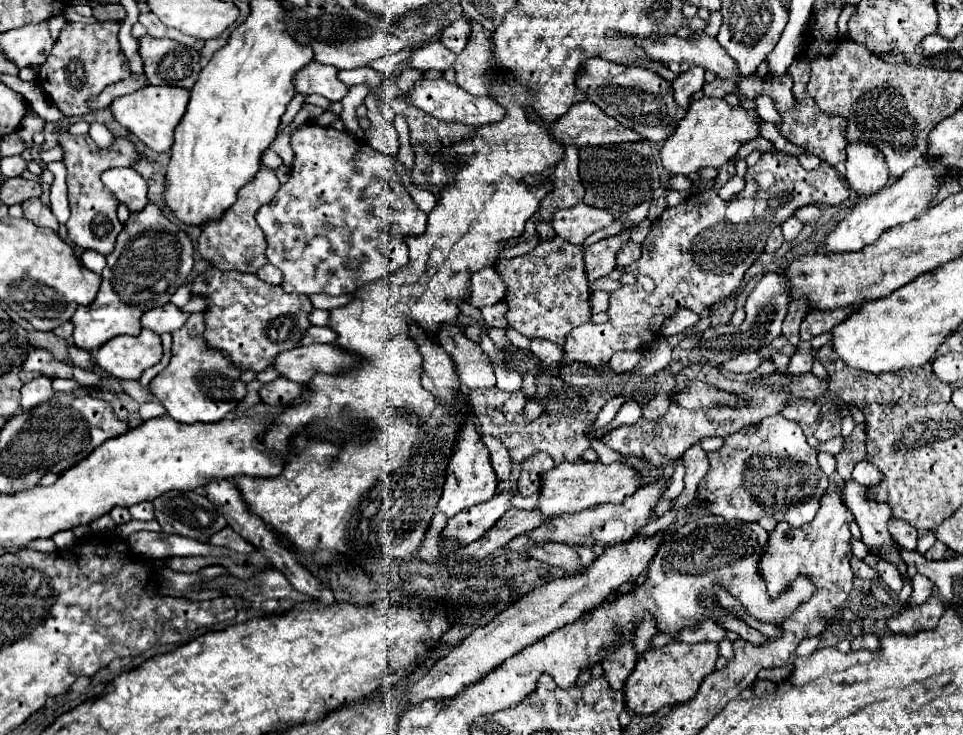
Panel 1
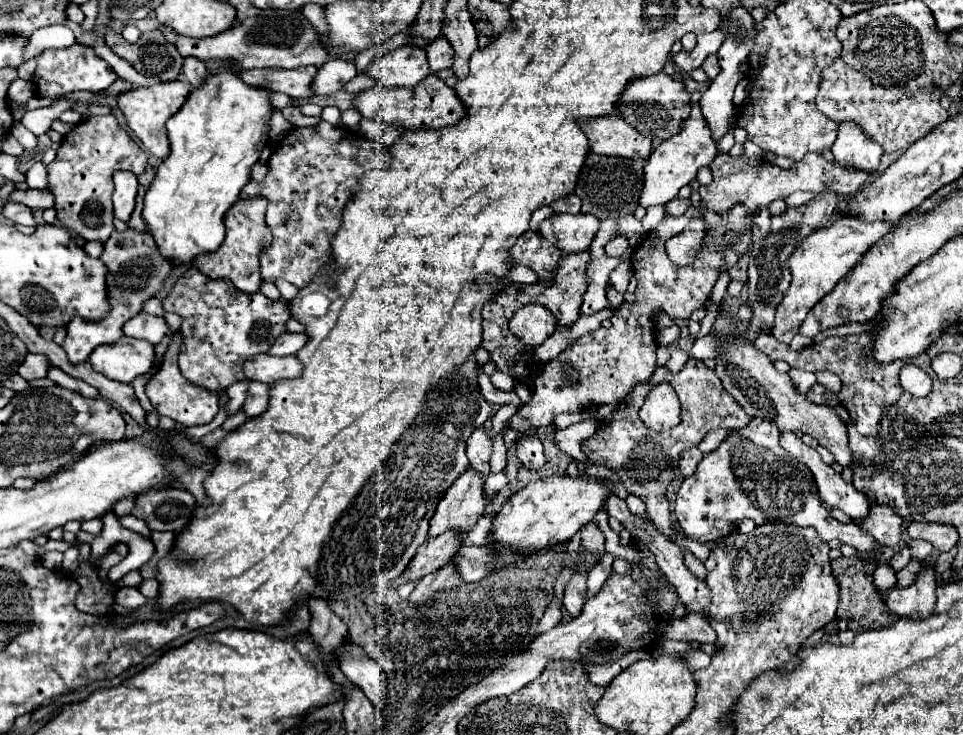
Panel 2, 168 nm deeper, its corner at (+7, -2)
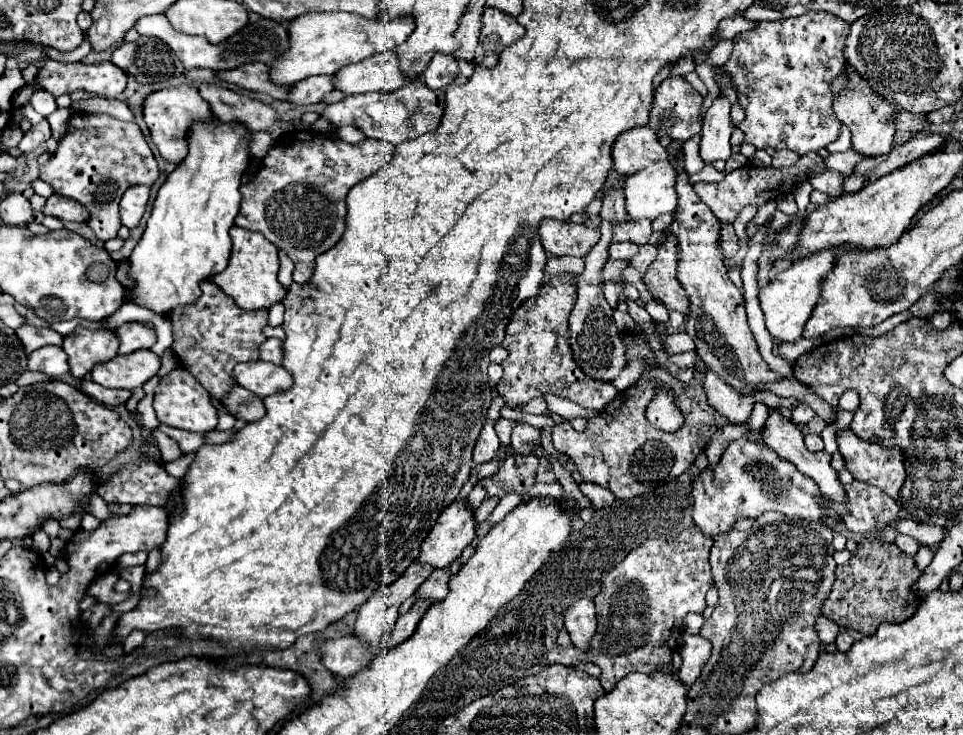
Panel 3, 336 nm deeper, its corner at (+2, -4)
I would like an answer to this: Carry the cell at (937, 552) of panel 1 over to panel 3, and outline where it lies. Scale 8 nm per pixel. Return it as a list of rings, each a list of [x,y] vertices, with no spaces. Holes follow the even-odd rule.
[[[900,533],[896,535],[896,545],[898,545],[900,551],[904,551],[904,553],[908,553],[908,555],[916,555],[918,549],[920,549],[920,543],[918,543],[916,539],[910,539],[910,537],[900,535]]]

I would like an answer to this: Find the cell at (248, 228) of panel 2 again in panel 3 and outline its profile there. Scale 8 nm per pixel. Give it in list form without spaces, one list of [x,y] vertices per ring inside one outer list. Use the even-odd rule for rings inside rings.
[[[238,225],[232,227],[232,243],[234,247],[232,247],[232,257],[228,267],[222,273],[214,275],[212,281],[226,295],[230,295],[242,309],[268,309],[272,303],[282,301],[282,297],[286,295],[286,289],[276,279],[280,259],[278,259],[278,249],[274,247],[274,243],[266,241],[262,233],[250,231]]]

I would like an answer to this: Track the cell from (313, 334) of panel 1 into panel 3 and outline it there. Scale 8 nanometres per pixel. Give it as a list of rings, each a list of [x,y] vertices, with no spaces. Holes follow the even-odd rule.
[[[266,339],[266,343],[260,347],[260,359],[280,365],[284,357],[284,347],[280,339]]]

